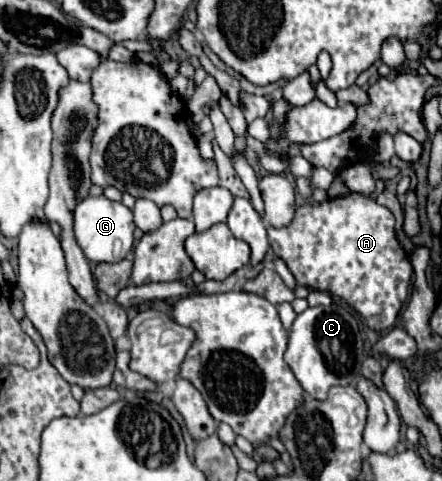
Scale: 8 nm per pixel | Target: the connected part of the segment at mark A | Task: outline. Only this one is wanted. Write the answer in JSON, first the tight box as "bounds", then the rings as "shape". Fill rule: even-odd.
{"bounds":[267,193,413,331],"shape":[[[359,193],[327,199],[323,203],[305,203],[297,209],[293,221],[287,227],[267,227],[267,235],[275,255],[287,263],[289,271],[293,273],[299,285],[329,291],[345,299],[367,321],[373,331],[387,331],[393,327],[399,309],[409,295],[413,267],[409,255],[395,237],[395,217],[387,207]]]}

